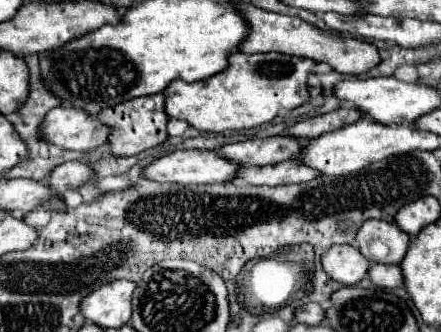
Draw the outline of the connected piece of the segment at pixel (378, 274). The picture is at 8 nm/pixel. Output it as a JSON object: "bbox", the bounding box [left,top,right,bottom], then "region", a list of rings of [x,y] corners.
{"bbox":[369,264,403,288],"region":[[[373,264],[369,270],[371,282],[375,282],[381,288],[399,288],[403,286],[403,274],[399,266],[389,266],[389,264]]]}

